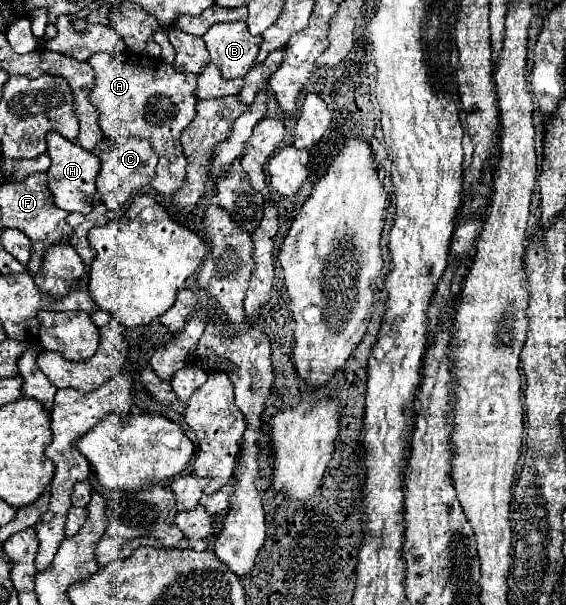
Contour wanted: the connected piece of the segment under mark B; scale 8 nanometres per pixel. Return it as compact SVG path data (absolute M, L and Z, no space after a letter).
M219 22L211 30L205 32L203 40L211 54L211 62L217 64L217 68L221 70L221 76L225 80L243 78L249 72L249 68L255 64L259 44L261 44L261 36L251 36L245 22Z

